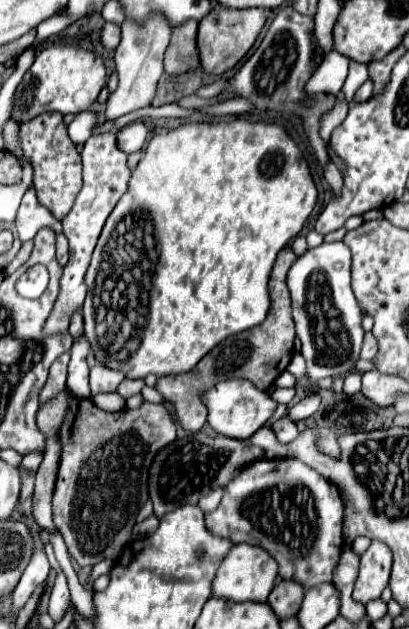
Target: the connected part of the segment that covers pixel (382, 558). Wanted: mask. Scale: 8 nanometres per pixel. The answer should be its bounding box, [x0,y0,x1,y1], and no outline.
[354,541,392,605]

